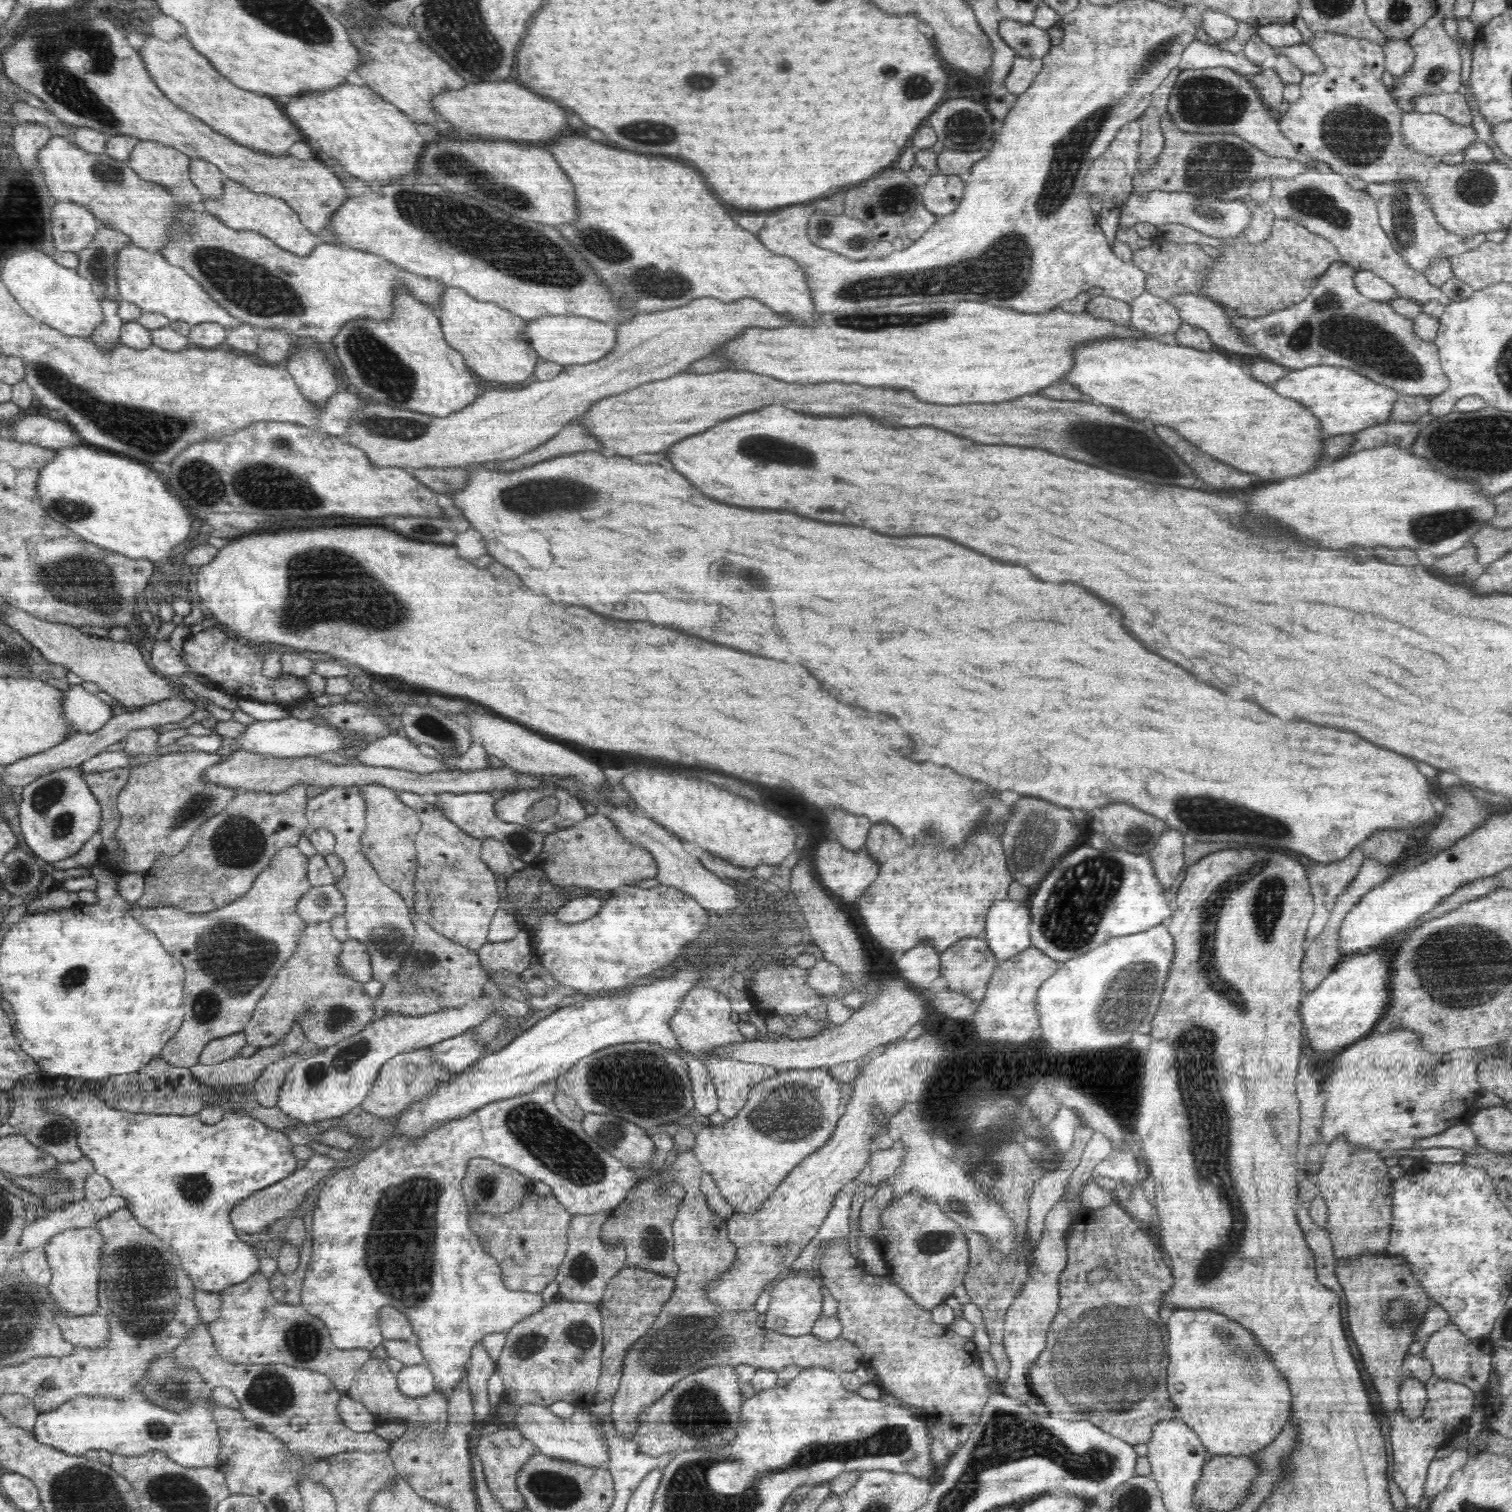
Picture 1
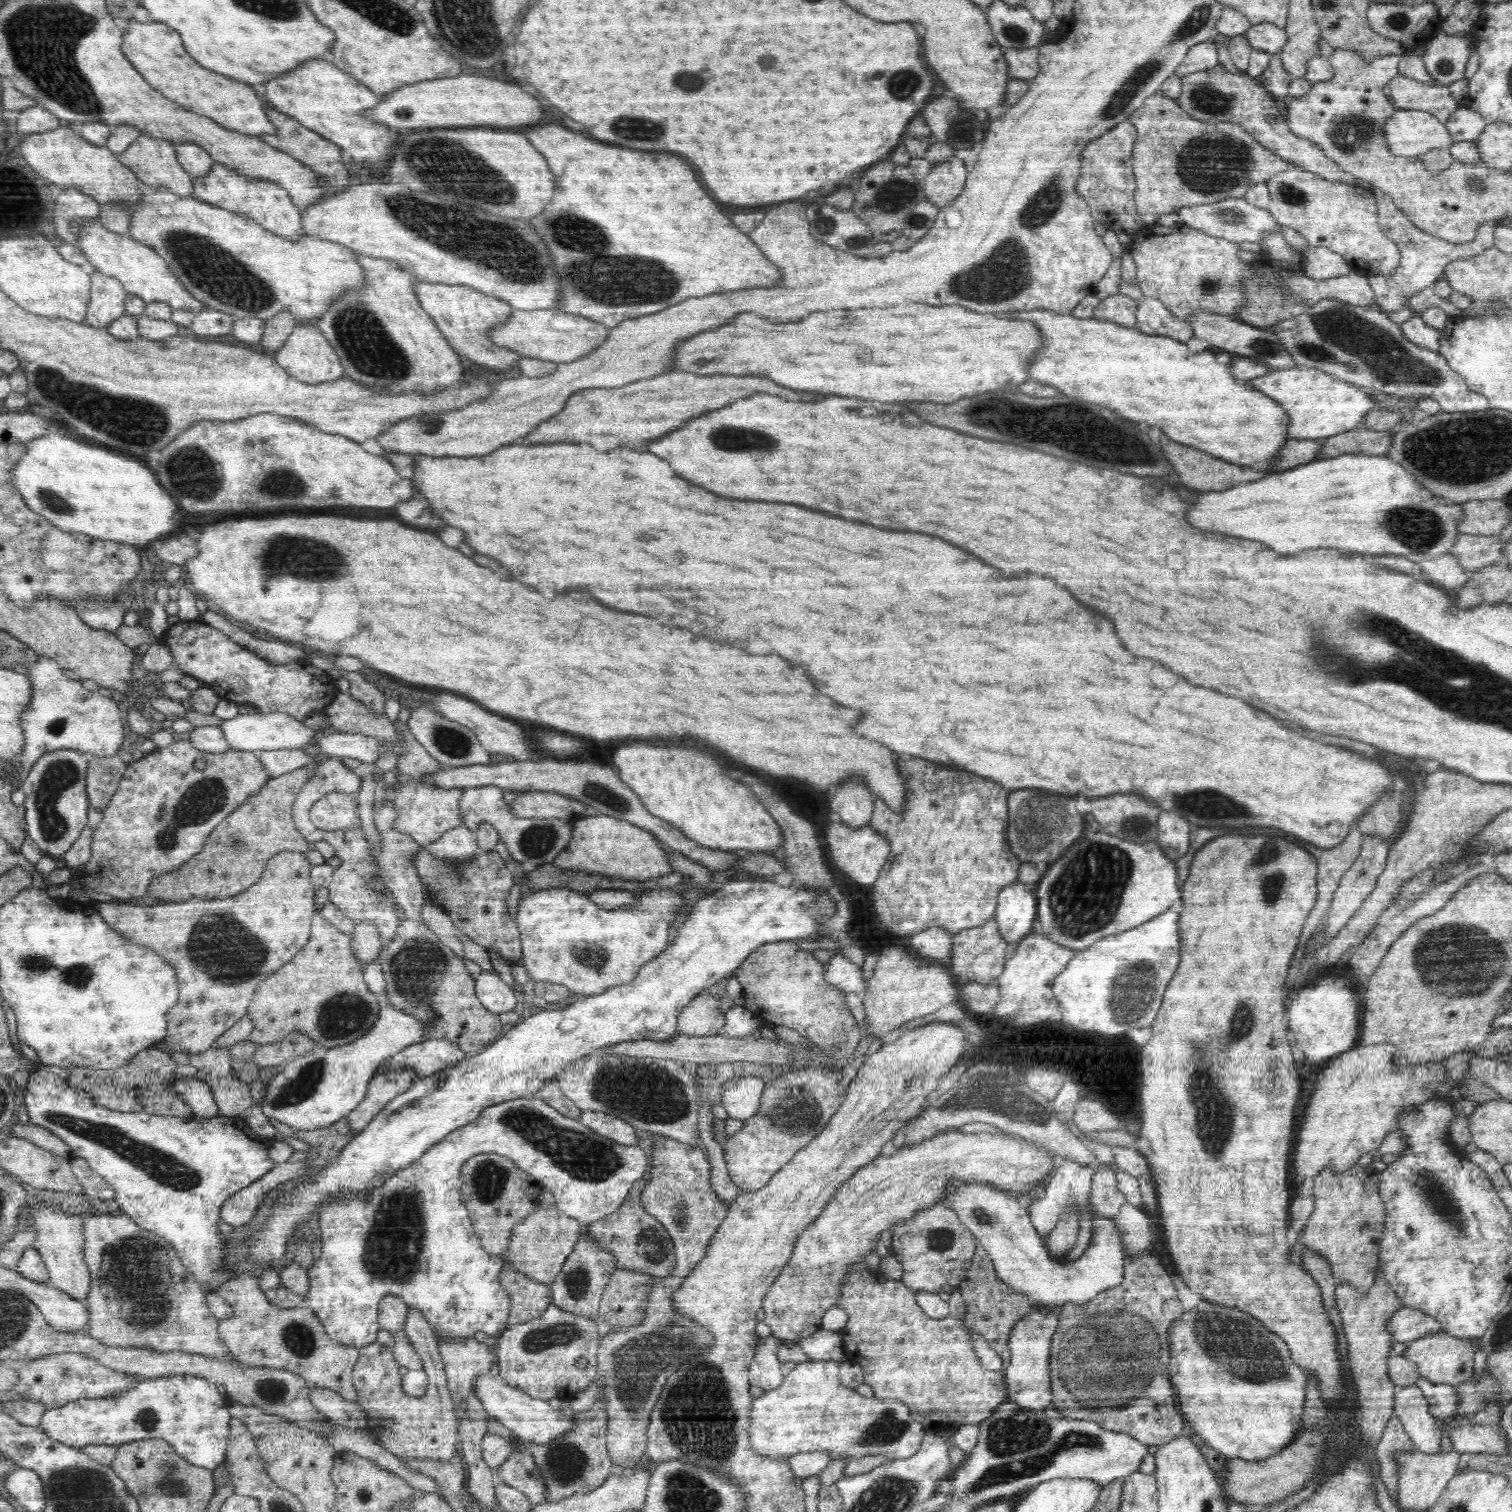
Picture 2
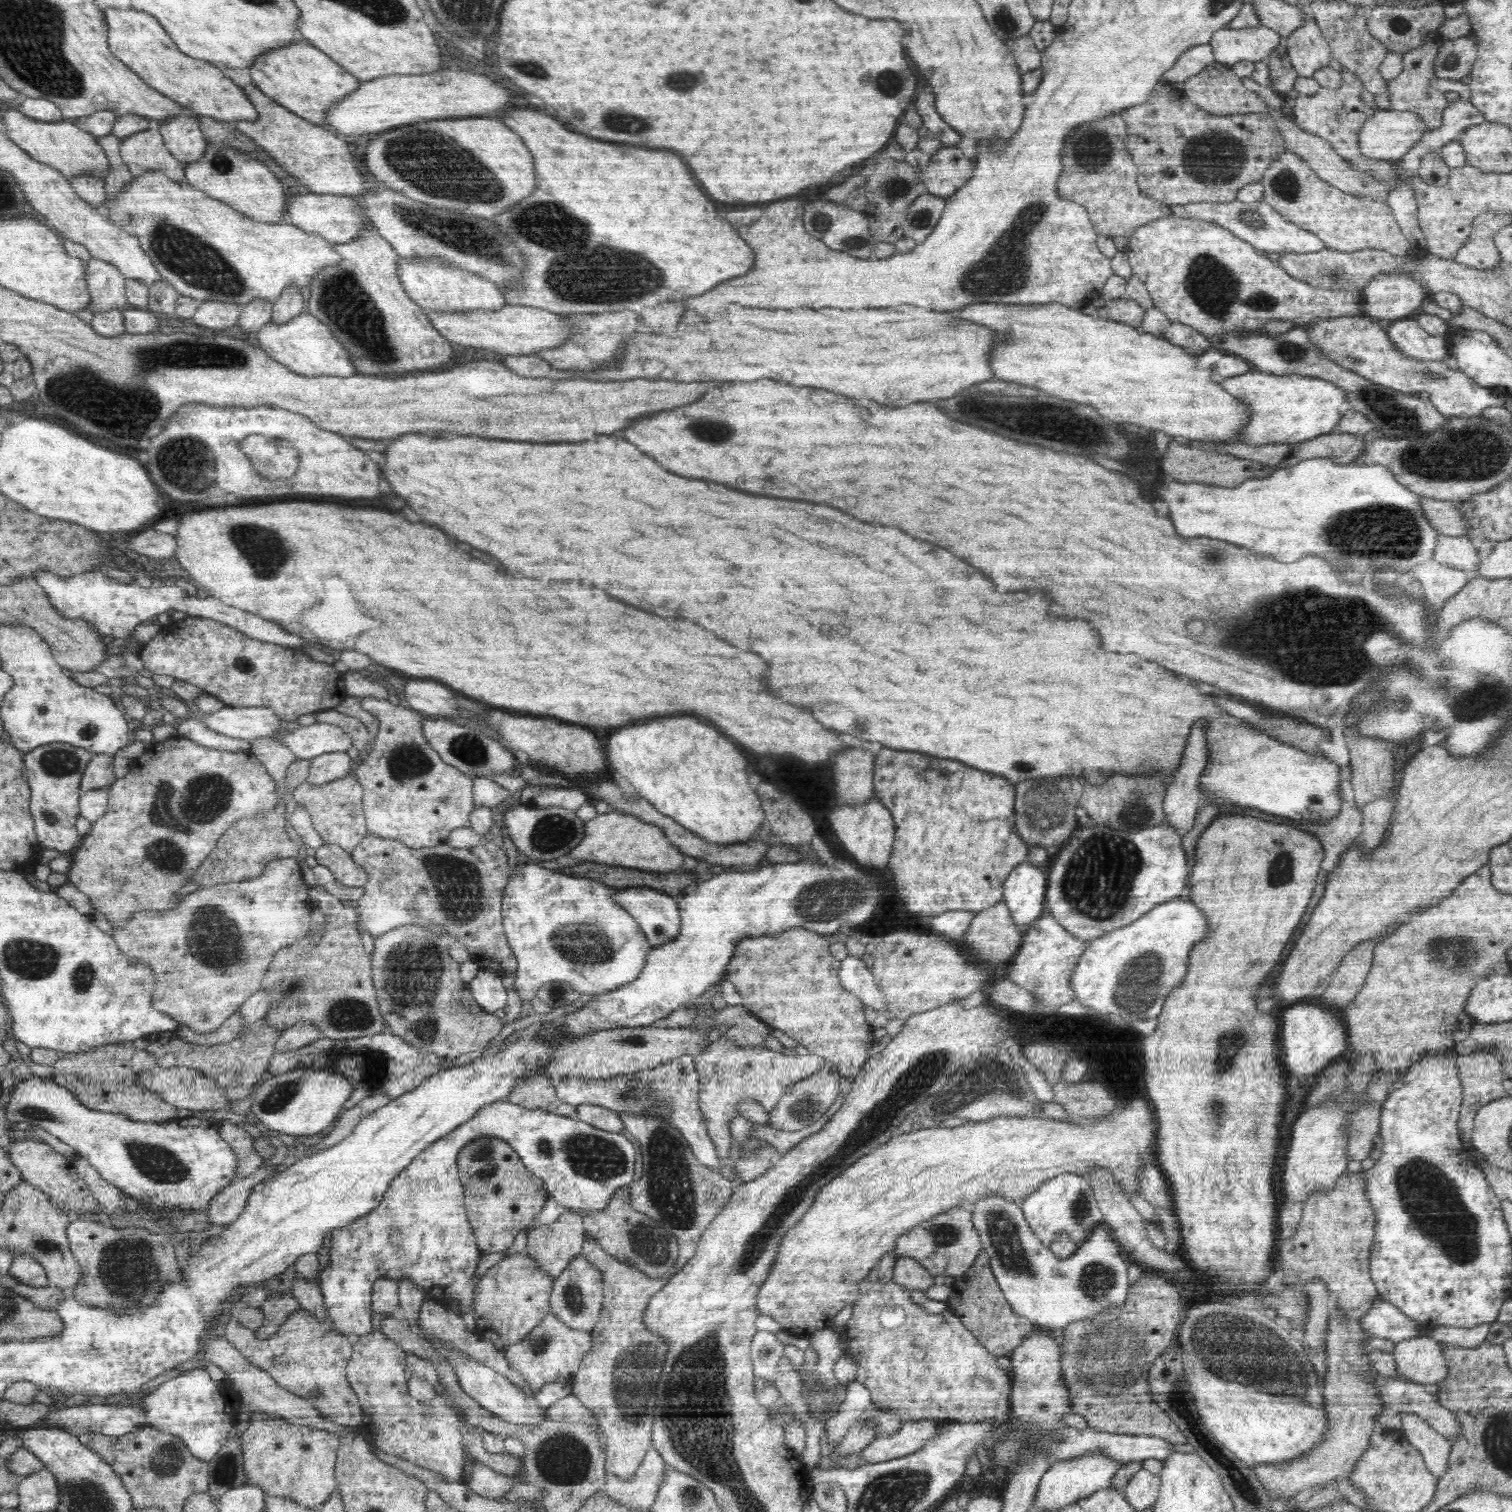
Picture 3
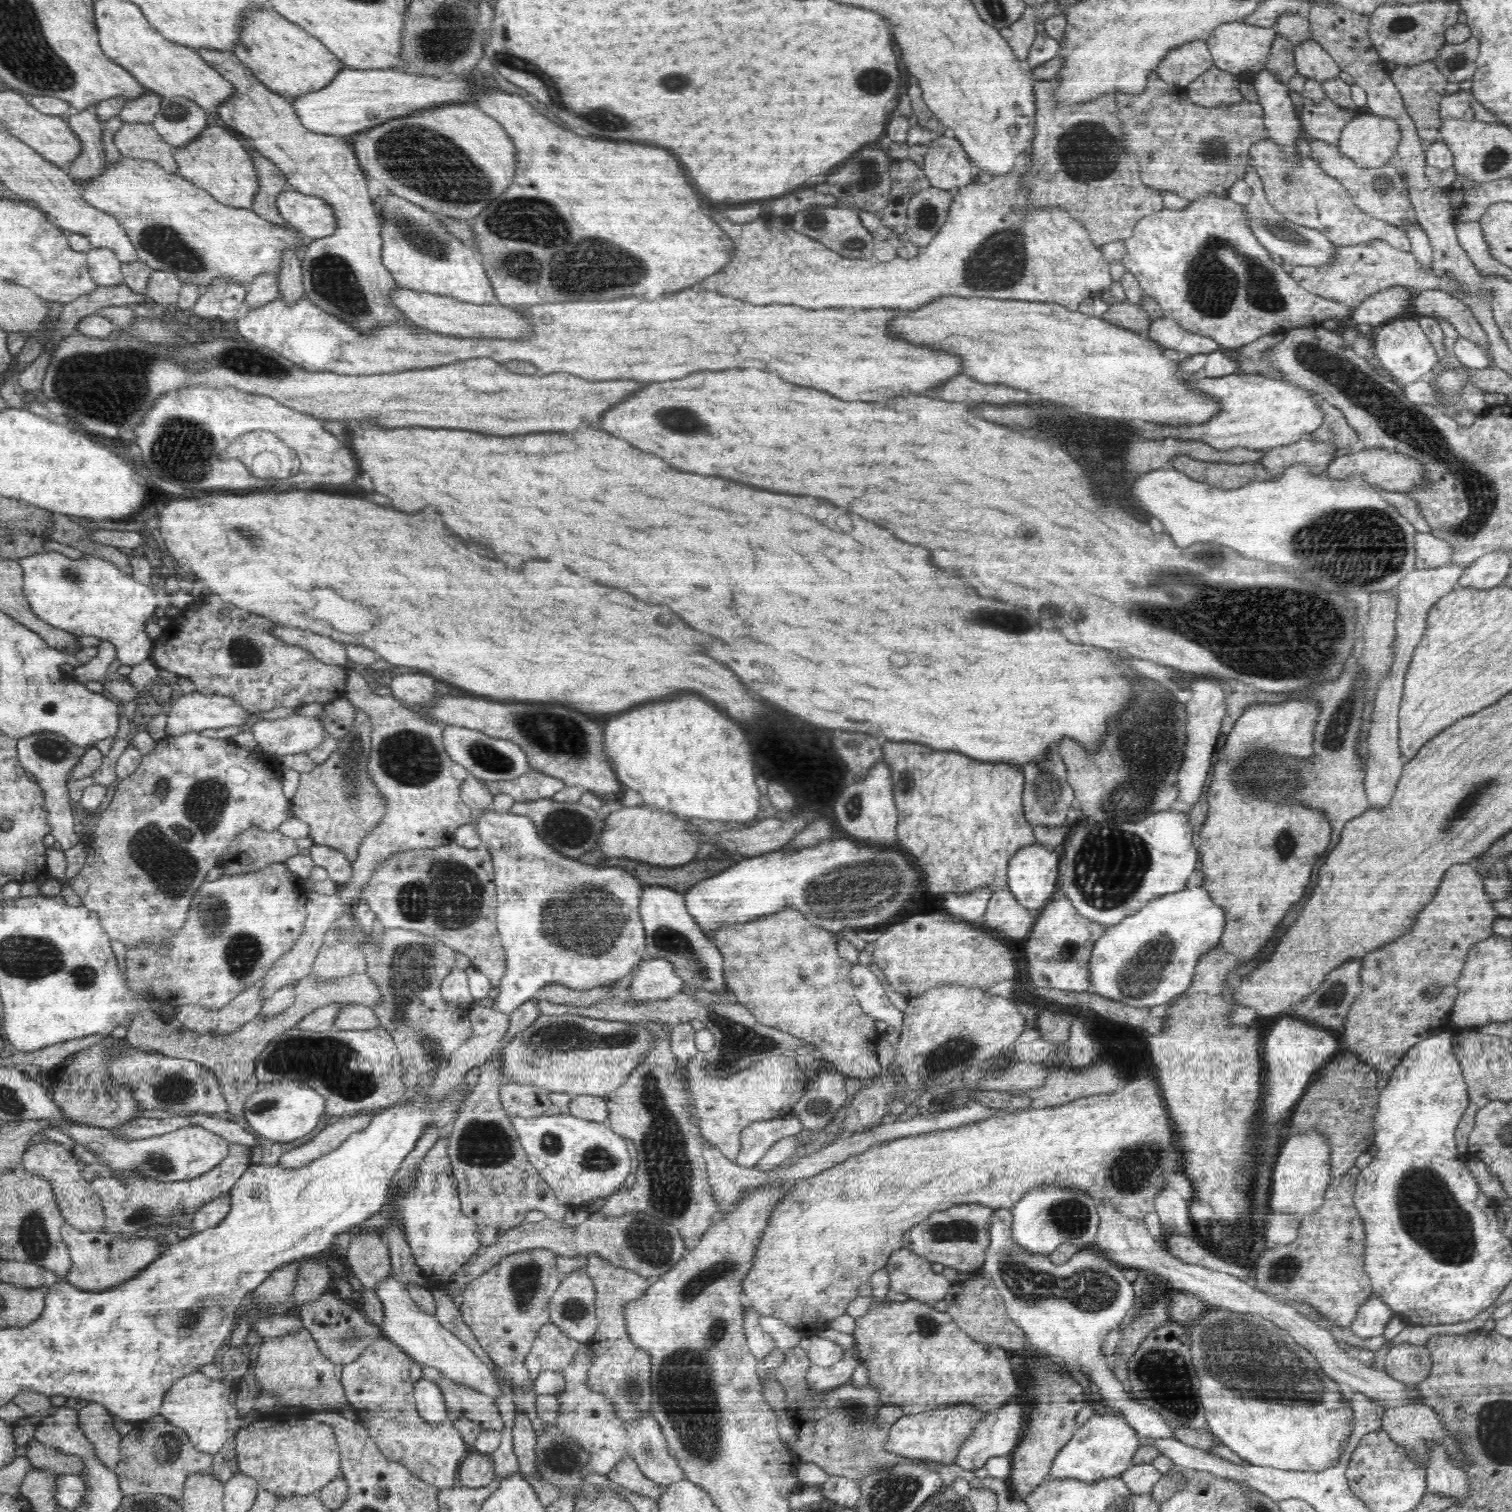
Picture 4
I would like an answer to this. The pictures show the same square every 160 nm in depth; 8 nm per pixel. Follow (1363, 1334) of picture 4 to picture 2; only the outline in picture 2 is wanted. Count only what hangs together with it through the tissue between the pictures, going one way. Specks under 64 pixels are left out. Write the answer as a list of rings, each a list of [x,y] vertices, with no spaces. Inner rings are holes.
[[[1402,1307],[1392,1314],[1392,1318],[1386,1323],[1386,1330],[1391,1334],[1394,1342],[1408,1344],[1442,1330],[1441,1325],[1434,1317],[1420,1310]]]

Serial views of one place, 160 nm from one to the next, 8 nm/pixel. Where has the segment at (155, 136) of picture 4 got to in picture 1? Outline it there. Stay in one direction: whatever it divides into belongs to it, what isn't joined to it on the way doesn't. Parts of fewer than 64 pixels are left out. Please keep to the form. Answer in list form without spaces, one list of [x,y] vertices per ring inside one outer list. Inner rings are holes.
[[[139,140],[132,149],[127,163],[129,167],[138,173],[144,180],[155,182],[164,187],[172,196],[177,198],[179,206],[192,204],[203,200],[202,193],[189,177],[189,164],[191,158],[162,143],[154,141]]]

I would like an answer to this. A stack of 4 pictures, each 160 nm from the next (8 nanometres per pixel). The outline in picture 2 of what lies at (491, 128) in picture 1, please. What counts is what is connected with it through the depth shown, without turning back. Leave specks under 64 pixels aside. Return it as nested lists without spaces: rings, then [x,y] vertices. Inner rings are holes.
[[[459,74],[450,78],[425,80],[384,93],[376,106],[363,110],[364,117],[376,124],[399,130],[401,135],[424,128],[524,128],[542,120],[540,102],[520,86],[484,76]]]

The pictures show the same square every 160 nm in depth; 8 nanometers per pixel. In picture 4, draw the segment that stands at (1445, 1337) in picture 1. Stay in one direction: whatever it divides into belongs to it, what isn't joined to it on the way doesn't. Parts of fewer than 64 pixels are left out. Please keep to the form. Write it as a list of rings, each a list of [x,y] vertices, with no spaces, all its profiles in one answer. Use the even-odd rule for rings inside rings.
[[[1398,1344],[1384,1356],[1382,1368],[1394,1380],[1416,1385],[1428,1376],[1432,1357],[1423,1346]]]

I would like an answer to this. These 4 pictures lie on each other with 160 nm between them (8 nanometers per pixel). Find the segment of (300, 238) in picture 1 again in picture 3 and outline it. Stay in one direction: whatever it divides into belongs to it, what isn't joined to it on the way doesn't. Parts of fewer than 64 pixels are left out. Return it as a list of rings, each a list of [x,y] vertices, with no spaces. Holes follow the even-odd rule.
[[[208,143],[202,158],[185,165],[184,176],[196,190],[204,191],[209,197],[222,201],[256,222],[288,222],[284,213],[287,203],[282,183],[264,161],[250,157],[248,153],[228,145]]]

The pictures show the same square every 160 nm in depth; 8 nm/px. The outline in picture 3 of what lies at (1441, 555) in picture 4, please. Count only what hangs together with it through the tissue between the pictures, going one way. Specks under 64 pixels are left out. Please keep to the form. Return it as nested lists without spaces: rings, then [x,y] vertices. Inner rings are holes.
[[[1440,535],[1436,539],[1431,559],[1440,564],[1462,569],[1472,575],[1480,566],[1481,558],[1478,557],[1477,551],[1478,545],[1464,535],[1459,537]]]

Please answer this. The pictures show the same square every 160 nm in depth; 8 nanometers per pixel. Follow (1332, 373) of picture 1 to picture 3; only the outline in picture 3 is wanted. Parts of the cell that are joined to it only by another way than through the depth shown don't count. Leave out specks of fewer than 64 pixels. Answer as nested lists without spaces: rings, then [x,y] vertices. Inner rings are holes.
[[[1250,370],[1247,373],[1226,378],[1220,387],[1230,392],[1234,398],[1241,400],[1250,411],[1249,421],[1241,428],[1238,440],[1249,445],[1262,446],[1267,444],[1293,444],[1316,438],[1317,436],[1334,432],[1333,428],[1339,423],[1345,407],[1346,393],[1320,378],[1300,376],[1299,374],[1277,374]]]

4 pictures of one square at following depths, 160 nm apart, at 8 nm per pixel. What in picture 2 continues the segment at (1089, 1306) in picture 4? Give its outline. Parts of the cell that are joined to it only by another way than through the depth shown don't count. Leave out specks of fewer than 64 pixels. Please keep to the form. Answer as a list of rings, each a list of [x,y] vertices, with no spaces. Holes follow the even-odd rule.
[[[952,1180],[948,1186],[948,1194],[944,1196],[947,1206],[958,1213],[962,1224],[975,1236],[981,1248],[993,1261],[997,1276],[1001,1282],[1008,1284],[1014,1293],[1020,1293],[1031,1301],[1034,1306],[1057,1309],[1072,1302],[1072,1305],[1086,1305],[1104,1290],[1112,1289],[1124,1281],[1124,1248],[1120,1240],[1120,1234],[1115,1227],[1115,1222],[1106,1217],[1094,1217],[1091,1222],[1091,1241],[1083,1254],[1068,1264],[1062,1260],[1054,1259],[1044,1245],[1045,1241],[1034,1228],[1029,1217],[1029,1211],[1018,1203],[1015,1194],[1005,1193],[988,1184],[974,1182],[961,1182]]]

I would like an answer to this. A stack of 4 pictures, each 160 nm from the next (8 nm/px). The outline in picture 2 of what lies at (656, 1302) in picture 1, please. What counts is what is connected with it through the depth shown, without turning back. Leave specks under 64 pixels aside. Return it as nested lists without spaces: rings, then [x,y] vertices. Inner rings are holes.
[[[616,1269],[612,1273],[611,1280],[607,1284],[606,1290],[601,1301],[599,1316],[596,1319],[601,1340],[604,1335],[611,1330],[630,1328],[630,1326],[640,1326],[640,1322],[646,1316],[648,1310],[648,1298],[650,1290],[654,1286],[657,1278],[641,1273],[640,1271]],[[601,1400],[594,1402],[590,1411],[578,1413],[573,1429],[546,1444],[522,1443],[522,1449],[529,1452],[537,1464],[545,1482],[545,1500],[558,1502],[572,1495],[583,1495],[598,1488],[613,1473],[614,1464],[607,1450],[606,1431],[608,1414]]]

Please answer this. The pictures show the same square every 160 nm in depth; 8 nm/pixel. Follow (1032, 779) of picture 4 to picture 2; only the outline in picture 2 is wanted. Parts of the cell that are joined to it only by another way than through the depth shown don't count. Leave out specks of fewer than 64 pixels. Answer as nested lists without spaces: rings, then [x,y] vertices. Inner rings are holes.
[[[1018,789],[1010,792],[1007,804],[1010,824],[1007,830],[1007,842],[1016,858],[1022,864],[1030,862],[1041,867],[1047,867],[1056,862],[1072,843],[1079,840],[1087,832],[1086,820],[1084,820],[1084,816],[1077,810],[1076,798],[1052,794],[1052,792],[1046,789]]]

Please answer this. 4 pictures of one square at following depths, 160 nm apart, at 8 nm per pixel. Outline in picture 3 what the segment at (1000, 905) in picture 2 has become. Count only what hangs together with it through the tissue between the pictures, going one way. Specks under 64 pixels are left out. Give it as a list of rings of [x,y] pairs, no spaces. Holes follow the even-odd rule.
[[[1028,861],[1016,866],[1006,877],[1002,900],[1008,905],[1016,925],[1026,929],[1044,914],[1047,886],[1048,870]]]

